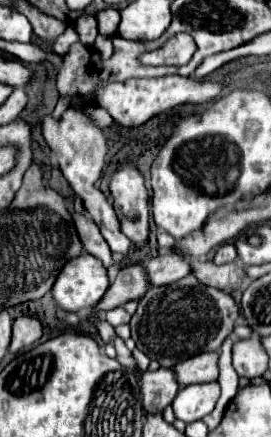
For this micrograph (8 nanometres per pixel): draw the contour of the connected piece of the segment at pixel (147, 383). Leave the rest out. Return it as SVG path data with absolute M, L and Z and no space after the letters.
M172 368L144 372L140 388L142 388L142 396L144 396L144 412L146 414L164 412L164 408L172 404L172 400L176 398L176 394L180 390Z

